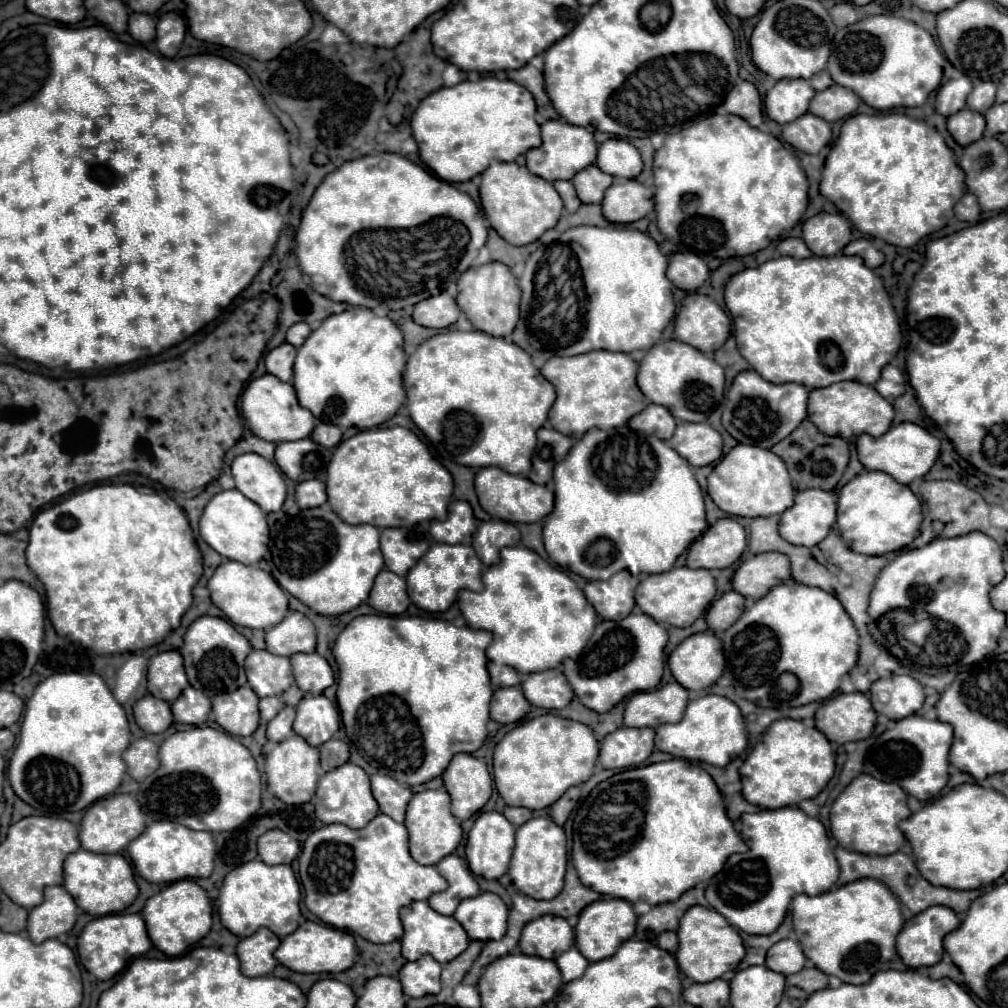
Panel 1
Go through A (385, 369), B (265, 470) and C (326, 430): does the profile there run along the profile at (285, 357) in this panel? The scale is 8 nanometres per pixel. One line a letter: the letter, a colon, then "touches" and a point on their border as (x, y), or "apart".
A: touches (293, 364)
B: apart
C: apart

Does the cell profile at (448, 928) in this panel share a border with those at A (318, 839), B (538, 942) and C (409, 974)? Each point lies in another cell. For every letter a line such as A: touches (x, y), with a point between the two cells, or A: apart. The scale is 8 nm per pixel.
A: touches (399, 915)
B: apart
C: touches (430, 957)

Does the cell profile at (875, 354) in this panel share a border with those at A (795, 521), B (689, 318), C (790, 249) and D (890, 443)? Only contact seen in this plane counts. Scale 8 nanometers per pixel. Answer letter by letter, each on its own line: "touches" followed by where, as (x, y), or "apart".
A: apart
B: touches (730, 318)
C: touches (794, 256)
D: apart

